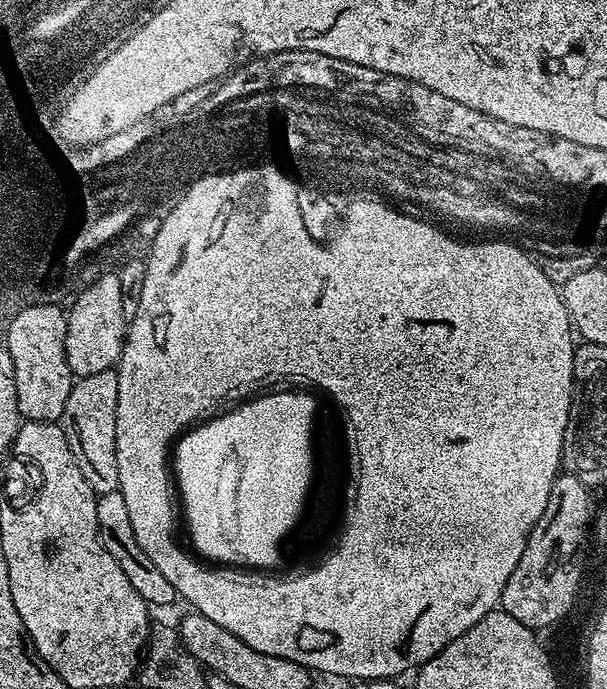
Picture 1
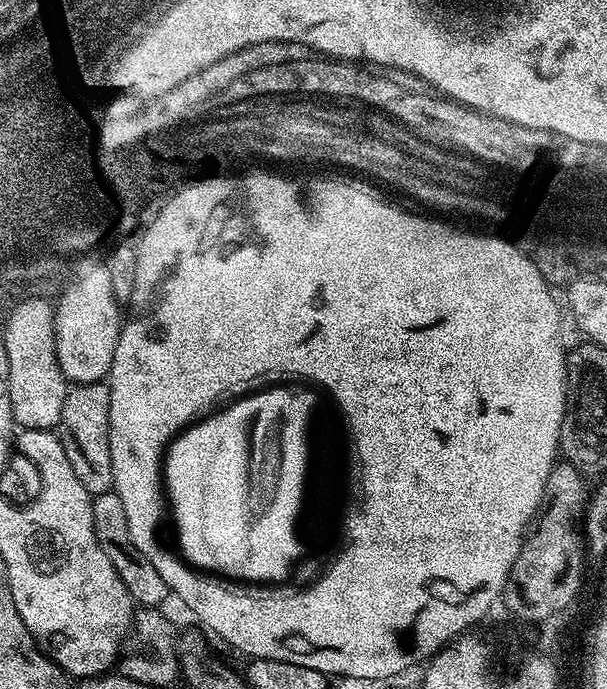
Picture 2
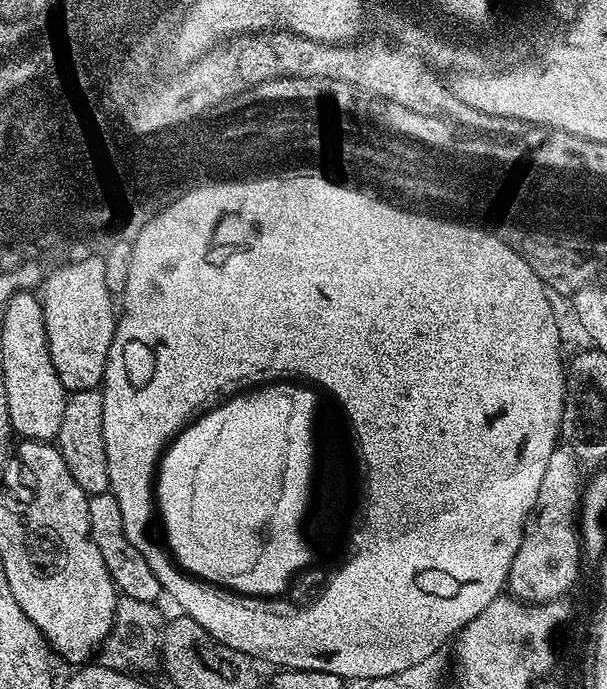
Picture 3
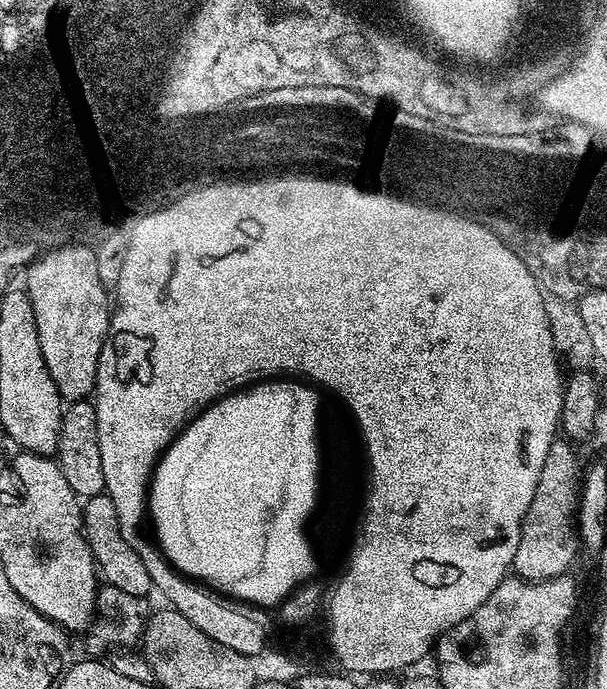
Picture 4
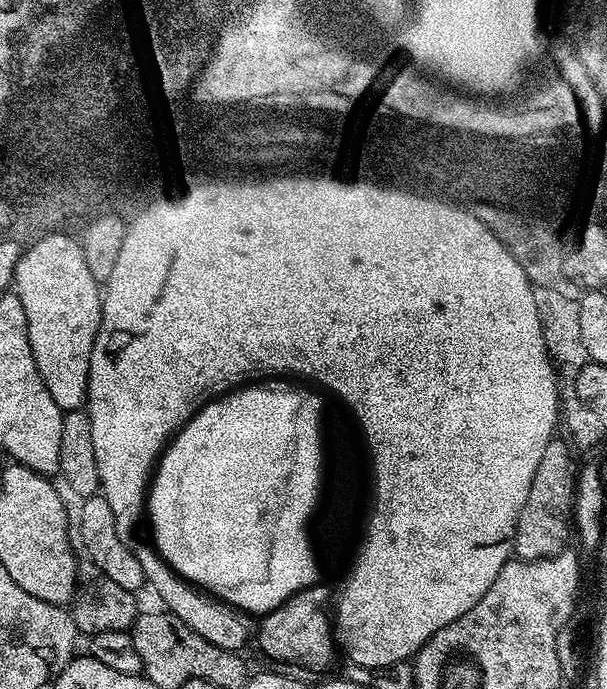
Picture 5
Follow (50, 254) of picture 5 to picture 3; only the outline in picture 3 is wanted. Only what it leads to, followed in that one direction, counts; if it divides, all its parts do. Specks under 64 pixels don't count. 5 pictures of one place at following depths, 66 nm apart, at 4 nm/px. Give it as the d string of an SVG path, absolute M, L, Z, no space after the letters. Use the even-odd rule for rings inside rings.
M93 254L88 260L74 262L73 265L64 265L58 270L54 270L42 285L42 303L44 305L44 321L46 322L46 342L50 350L50 362L54 362L54 370L58 374L58 382L62 382L65 393L81 392L91 388L99 389L104 383L104 371L106 370L106 358L110 354L110 342L114 338L116 321L118 319L118 308L114 303L114 297L110 290L106 290L106 270L103 259L99 255Z

